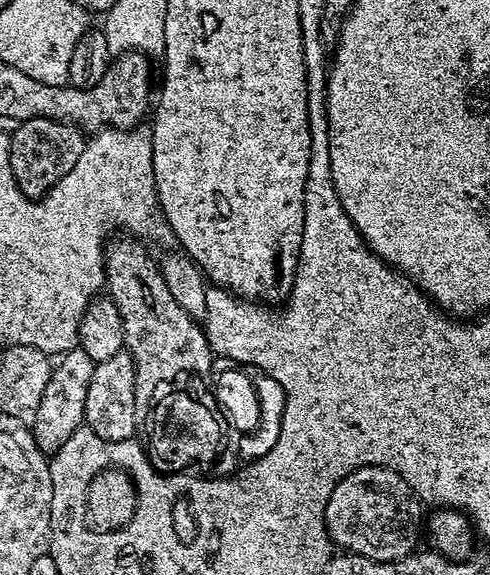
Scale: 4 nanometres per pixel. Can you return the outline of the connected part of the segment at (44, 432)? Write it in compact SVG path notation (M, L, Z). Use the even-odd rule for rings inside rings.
M72 348L62 355L60 362L54 363L49 384L45 384L45 392L41 396L41 404L35 413L33 433L37 448L46 456L53 456L77 432L85 422L85 395L89 392L89 380L93 380L95 362L85 356L85 352Z

